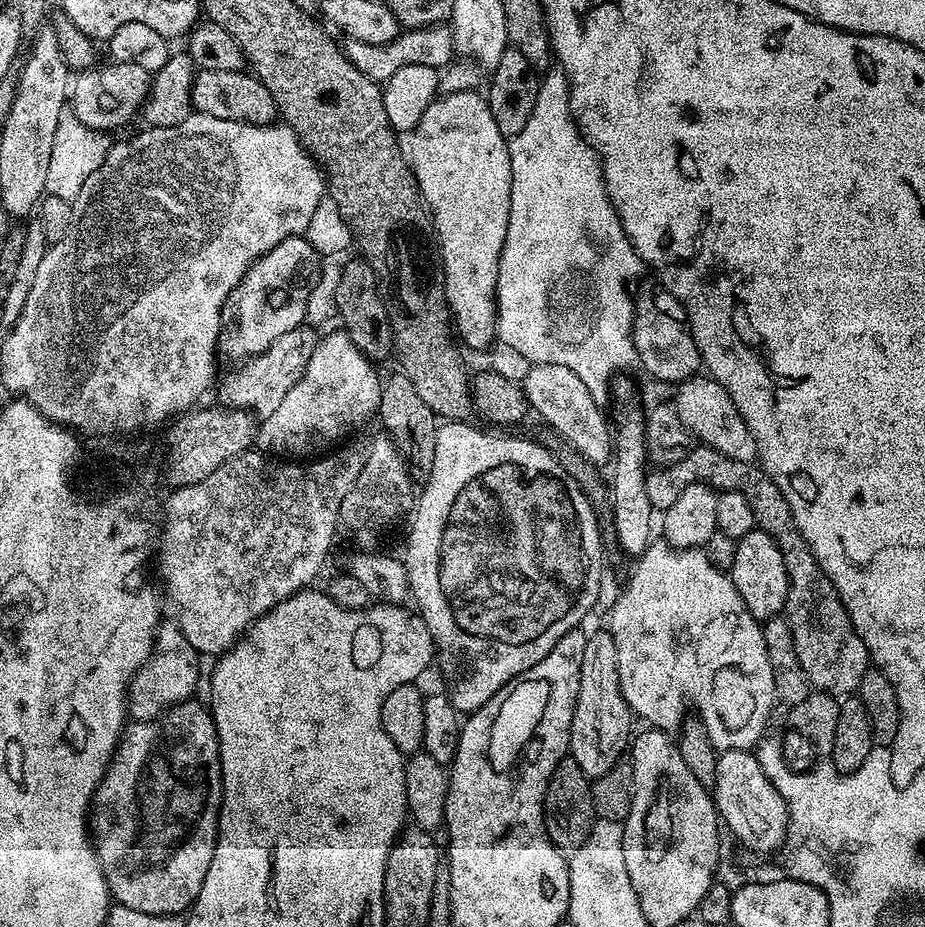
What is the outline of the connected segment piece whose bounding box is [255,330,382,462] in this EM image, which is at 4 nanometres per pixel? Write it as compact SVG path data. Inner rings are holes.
M338 330L329 336L321 335L316 341L314 354L310 354L306 374L302 374L302 378L294 382L294 386L288 391L286 398L282 398L274 414L259 421L260 429L256 432L255 447L269 457L283 458L288 462L304 462L335 449L344 442L339 440L344 440L351 432L358 431L371 416L373 419L379 413L382 376L376 373L376 368L377 365L350 340L346 331Z

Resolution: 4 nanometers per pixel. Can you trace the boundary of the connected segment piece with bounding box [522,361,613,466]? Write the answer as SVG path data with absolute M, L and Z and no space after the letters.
M552 361L547 362L547 364L535 364L527 372L526 378L522 381L522 387L533 413L536 412L547 423L545 425L551 431L556 432L565 443L571 445L588 461L597 466L602 466L602 463L609 461L613 453L613 439L610 430L608 434L608 424L602 414L603 409L601 405L594 402L593 396L583 385L582 378L578 377L574 370L569 370L566 366L555 365Z

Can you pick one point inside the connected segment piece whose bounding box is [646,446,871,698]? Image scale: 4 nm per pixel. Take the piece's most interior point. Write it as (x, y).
(835, 659)

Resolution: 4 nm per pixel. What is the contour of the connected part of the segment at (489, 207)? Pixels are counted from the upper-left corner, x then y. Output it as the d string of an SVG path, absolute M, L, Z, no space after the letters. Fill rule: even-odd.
M469 91L436 98L426 108L409 139L409 164L432 219L433 233L444 268L444 293L448 299L448 311L455 335L462 344L464 339L465 349L491 349L497 339L498 262L502 258L506 227L509 226L510 184L513 181L507 137L498 129L487 99L477 91Z

